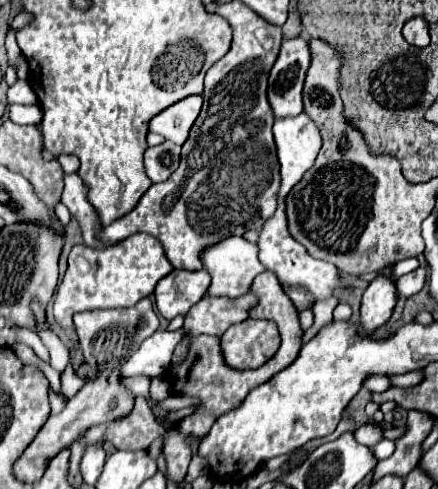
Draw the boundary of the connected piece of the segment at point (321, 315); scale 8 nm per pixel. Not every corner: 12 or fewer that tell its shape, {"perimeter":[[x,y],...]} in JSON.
{"perimeter":[[337,296],[318,300],[311,308],[314,323],[304,331],[302,345],[333,321]]}

